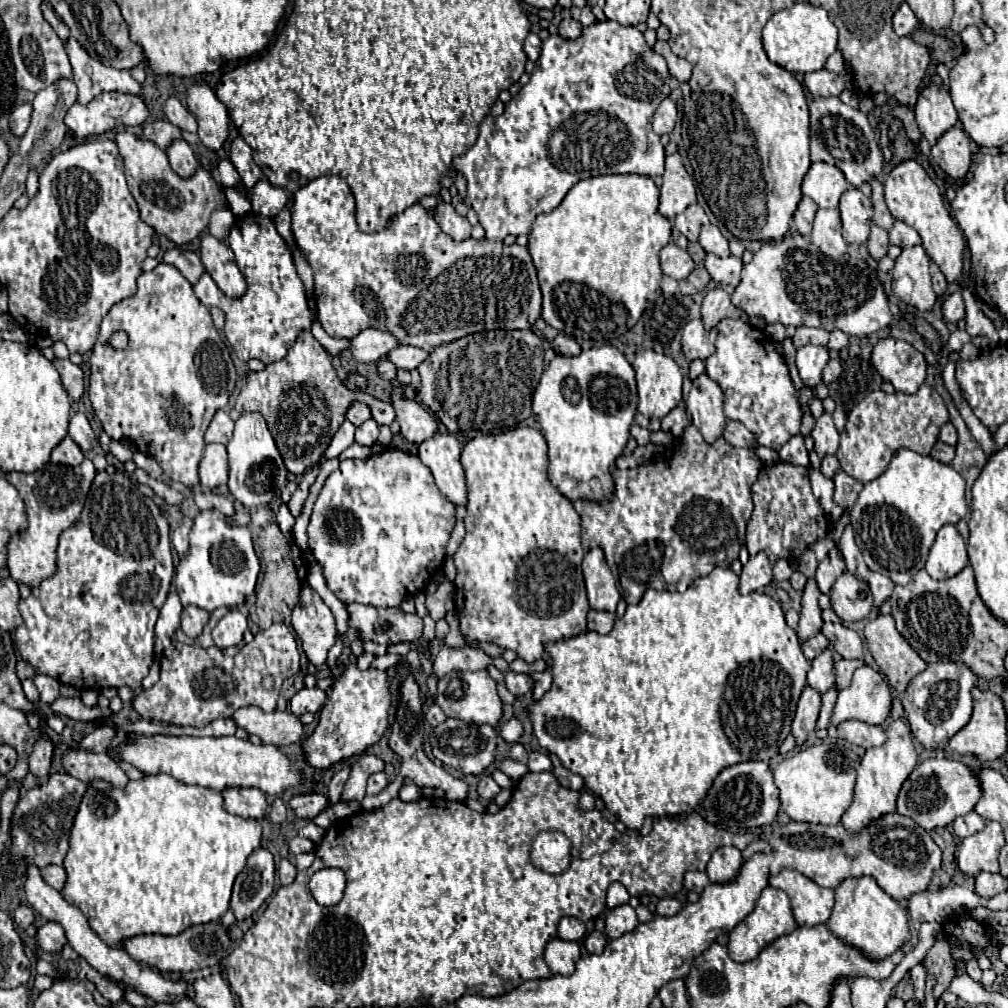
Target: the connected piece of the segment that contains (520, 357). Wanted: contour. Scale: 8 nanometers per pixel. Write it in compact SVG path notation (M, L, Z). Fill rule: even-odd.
M514 329L514 331L494 331L494 337L486 333L466 335L458 341L434 347L428 357L418 365L418 373L422 377L420 399L434 415L446 425L448 433L456 431L472 431L478 429L482 433L502 433L516 423L528 419L532 415L532 393L540 381L544 371L544 349L542 339L532 329Z

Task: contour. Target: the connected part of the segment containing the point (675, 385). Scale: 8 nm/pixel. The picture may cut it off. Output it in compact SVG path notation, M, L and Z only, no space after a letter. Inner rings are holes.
M644 349L636 353L636 361L632 363L636 371L636 381L638 381L638 411L648 417L648 419L662 419L666 417L680 401L682 401L682 371L674 363L672 357L664 353L656 353L652 349Z

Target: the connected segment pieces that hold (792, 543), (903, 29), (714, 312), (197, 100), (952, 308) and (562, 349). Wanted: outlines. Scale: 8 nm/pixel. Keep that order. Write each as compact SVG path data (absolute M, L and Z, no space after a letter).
M792 463L766 465L760 469L750 493L754 501L754 511L746 529L746 547L750 555L766 551L772 563L778 559L792 561L830 531L830 519L812 495L806 467Z
M902 1L900 7L898 7L898 11L894 13L892 25L894 25L894 31L896 31L900 37L908 37L908 35L918 27L918 19L916 19L916 15L912 13L912 9L908 7L906 1Z
M722 287L710 289L706 293L704 301L702 301L702 321L704 321L706 331L710 331L714 325L718 325L726 317L738 319L740 317L740 309L732 305L730 295Z
M206 83L188 89L188 109L198 121L198 137L208 151L218 151L228 137L228 113Z
M956 291L952 295L948 295L942 303L942 319L946 323L956 323L960 321L962 317L966 315L966 309L964 309L964 299L962 299L962 293Z
M558 333L556 335L556 339L552 341L552 349L558 355L578 355L580 353L580 345L576 343L576 339L566 335L566 333Z

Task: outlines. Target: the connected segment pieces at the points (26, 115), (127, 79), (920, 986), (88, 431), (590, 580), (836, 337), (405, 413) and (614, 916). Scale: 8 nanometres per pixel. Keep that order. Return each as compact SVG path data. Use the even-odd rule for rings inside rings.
M30 103L18 105L10 115L10 133L22 137L30 125Z
M70 39L66 51L74 69L74 83L78 85L78 101L88 103L104 91L142 95L142 85L134 81L128 71L118 71L114 67L102 65L100 61L94 61L78 45L78 41Z
M918 963L910 969L910 975L912 975L912 981L914 981L914 999L918 1001L924 1001L924 981L926 981L926 967L924 963Z
M74 413L70 417L70 425L68 425L68 435L72 437L72 441L84 451L88 453L96 441L96 435L90 427L90 421L86 419L84 413Z
M600 547L590 549L582 563L582 573L586 581L588 601L594 611L614 613L620 601L620 593L616 589L616 581L606 565L604 551Z
M832 331L830 333L830 343L828 343L828 349L842 349L848 345L848 335L842 333L842 331Z
M396 397L392 403L396 419L400 421L400 431L410 443L422 443L436 435L438 421L420 403L406 397Z
M624 903L624 905L614 907L608 913L608 917L606 917L606 935L610 939L618 939L620 935L632 931L636 925L638 925L638 919L636 919L634 907Z

